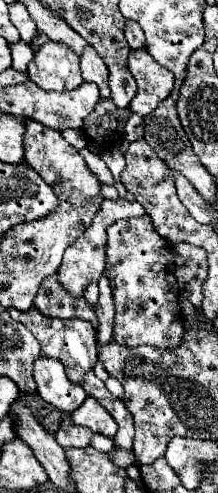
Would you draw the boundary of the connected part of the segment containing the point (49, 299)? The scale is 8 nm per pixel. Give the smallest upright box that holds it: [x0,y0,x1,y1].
[35,274,97,330]

